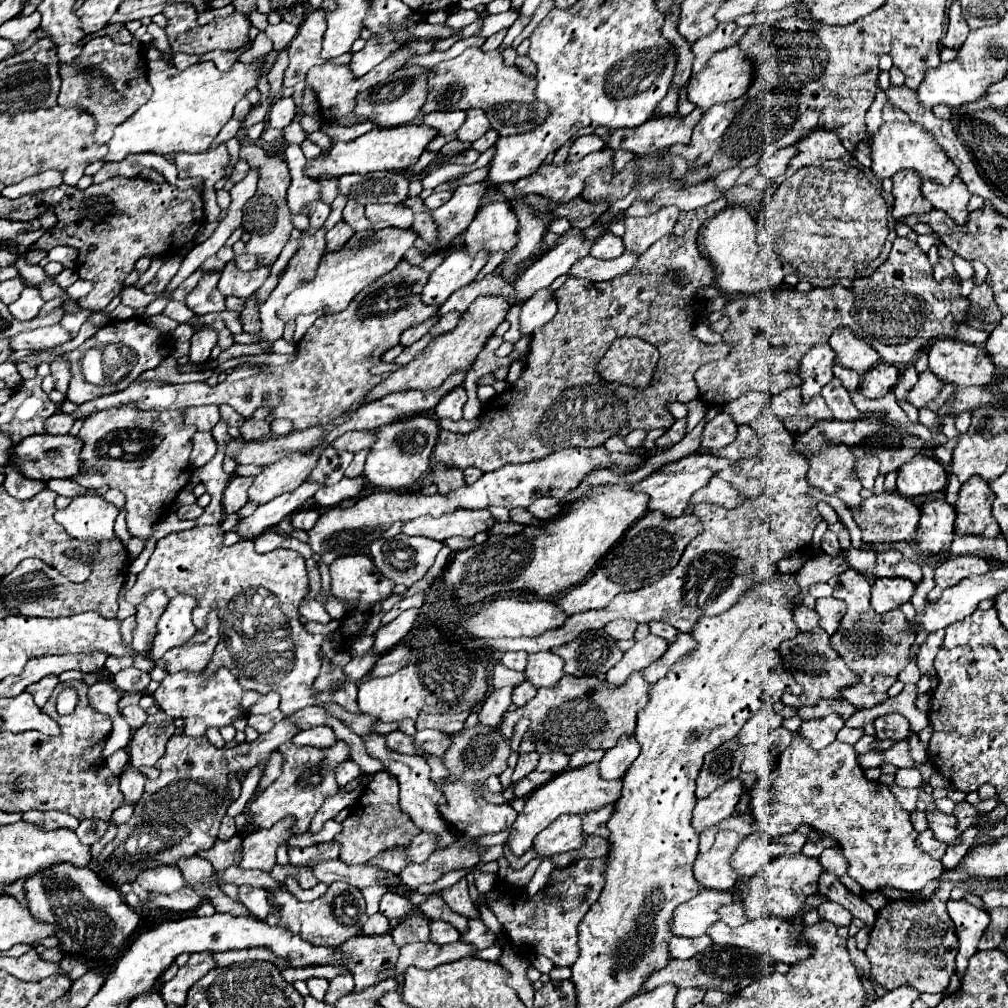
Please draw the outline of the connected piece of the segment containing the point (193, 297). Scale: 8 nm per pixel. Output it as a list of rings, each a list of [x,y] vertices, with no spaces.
[[[206,274],[200,278],[196,288],[186,296],[186,306],[194,314],[210,314],[210,312],[220,312],[224,310],[224,296],[218,292],[218,274]]]

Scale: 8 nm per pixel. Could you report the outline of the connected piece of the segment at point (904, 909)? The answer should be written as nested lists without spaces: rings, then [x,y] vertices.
[[[950,884],[940,886],[940,890],[926,902],[888,902],[876,916],[870,930],[870,940],[864,950],[870,962],[872,980],[894,990],[902,984],[916,986],[920,992],[946,992],[948,980],[954,974],[954,958],[958,950],[958,938],[954,934],[952,920],[946,912],[946,902],[950,898]]]

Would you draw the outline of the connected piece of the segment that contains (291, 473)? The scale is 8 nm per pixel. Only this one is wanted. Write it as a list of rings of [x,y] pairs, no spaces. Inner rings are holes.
[[[322,448],[310,454],[290,454],[270,466],[264,466],[262,474],[254,478],[254,484],[248,490],[250,502],[266,504],[284,492],[296,490],[316,466],[320,454]]]

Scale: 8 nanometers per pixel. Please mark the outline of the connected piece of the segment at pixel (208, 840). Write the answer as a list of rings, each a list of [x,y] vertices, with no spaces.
[[[284,718],[270,732],[260,734],[258,740],[242,742],[236,748],[220,748],[220,750],[214,748],[206,738],[194,740],[194,738],[186,738],[186,736],[182,738],[180,734],[174,734],[166,744],[164,756],[154,764],[160,770],[160,776],[156,780],[146,782],[144,794],[138,800],[132,818],[118,826],[116,838],[104,846],[104,850],[98,854],[98,858],[92,858],[88,862],[88,868],[96,870],[96,874],[100,874],[100,878],[108,880],[110,884],[122,886],[122,884],[132,884],[136,880],[136,876],[142,874],[144,870],[158,868],[158,866],[176,866],[176,862],[180,858],[190,858],[198,850],[212,848],[216,842],[216,836],[218,836],[220,820],[224,818],[228,800],[230,800],[228,784],[226,784],[228,772],[238,774],[240,770],[250,770],[252,766],[266,760],[270,756],[270,752],[274,752],[282,742],[292,740],[298,732],[300,732],[300,726],[296,726],[294,722]]]

